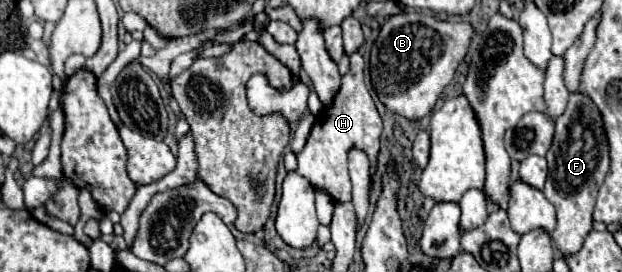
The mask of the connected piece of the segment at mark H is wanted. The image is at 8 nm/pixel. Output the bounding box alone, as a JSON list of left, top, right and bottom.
[297,53,383,201]

